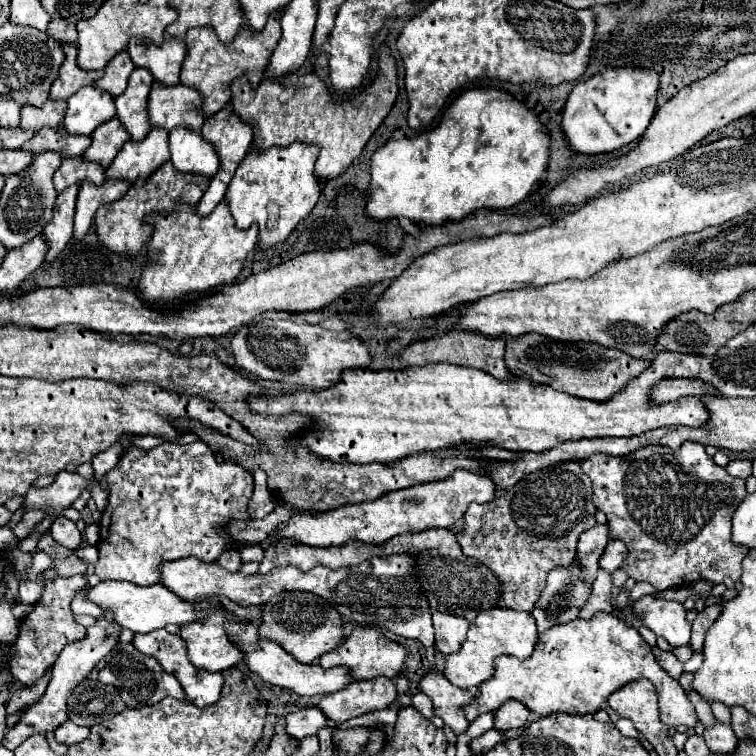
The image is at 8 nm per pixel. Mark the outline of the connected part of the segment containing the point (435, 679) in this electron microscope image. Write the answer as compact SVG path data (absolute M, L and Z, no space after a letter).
M428 671L422 679L420 679L420 691L424 695L428 695L432 699L432 707L434 707L434 715L442 717L446 725L452 727L452 731L456 735L464 733L468 729L468 719L464 717L462 705L470 703L474 699L474 695L466 689L454 687L442 671Z

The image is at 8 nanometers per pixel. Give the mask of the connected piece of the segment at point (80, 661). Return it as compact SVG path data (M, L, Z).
M104 613L102 617L96 619L96 625L92 625L92 627L86 629L86 637L84 637L82 641L74 641L74 643L66 645L66 647L62 649L62 653L60 653L60 657L56 659L56 663L52 665L52 679L50 679L50 683L48 683L46 693L42 695L42 699L40 699L38 703L34 703L34 707L28 707L28 709L22 713L22 717L20 717L20 721L18 721L16 727L12 727L12 729L8 729L8 731L4 733L2 745L4 745L6 749L14 751L14 749L16 749L24 739L28 739L30 735L54 731L60 723L64 723L64 721L68 719L68 715L66 715L66 699L74 693L74 687L76 687L82 679L86 679L86 675L98 665L98 661L102 661L102 659L112 651L112 647L118 643L120 631L122 631L122 627L118 627L118 625L114 623L114 615Z

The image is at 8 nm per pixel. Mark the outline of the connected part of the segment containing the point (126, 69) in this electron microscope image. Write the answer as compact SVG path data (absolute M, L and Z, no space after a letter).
M120 51L118 55L114 55L114 59L110 59L110 63L104 69L104 77L100 77L94 85L108 91L110 95L118 97L124 93L126 85L128 85L128 77L134 71L134 63L128 55L128 51Z

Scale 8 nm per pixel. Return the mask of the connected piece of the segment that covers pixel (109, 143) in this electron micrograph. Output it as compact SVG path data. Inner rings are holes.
M118 117L102 123L102 127L94 129L92 135L92 145L86 149L84 159L86 161L98 161L104 167L108 167L116 153L120 151L120 147L130 139L130 133L122 127L122 123L118 121Z

